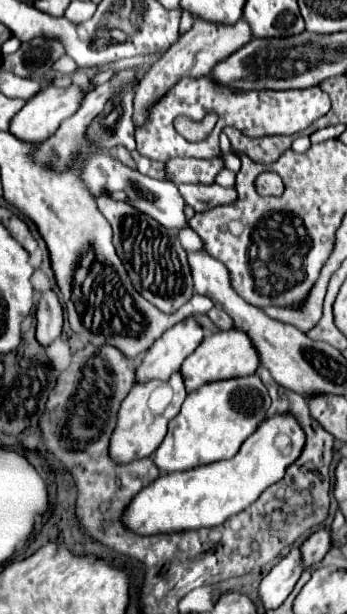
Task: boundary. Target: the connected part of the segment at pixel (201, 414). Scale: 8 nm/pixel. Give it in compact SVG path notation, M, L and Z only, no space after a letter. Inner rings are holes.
M257 375L207 383L187 395L179 415L169 423L163 443L153 453L153 463L161 475L167 475L231 459L241 443L265 421L269 405L269 393Z

